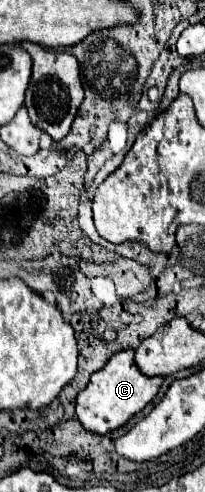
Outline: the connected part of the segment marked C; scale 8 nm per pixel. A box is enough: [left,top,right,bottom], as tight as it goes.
[76,350,164,434]

